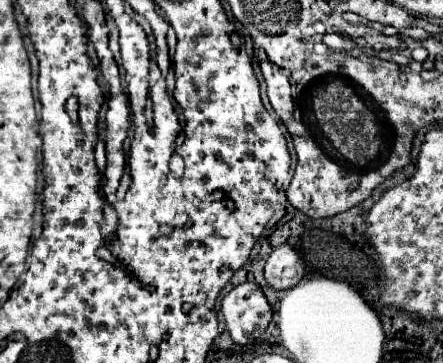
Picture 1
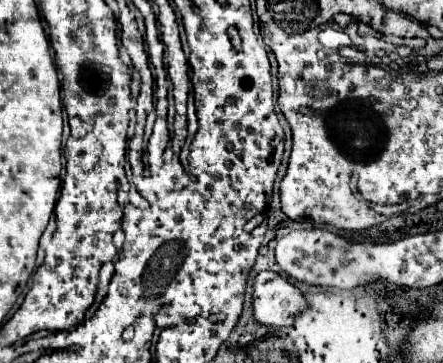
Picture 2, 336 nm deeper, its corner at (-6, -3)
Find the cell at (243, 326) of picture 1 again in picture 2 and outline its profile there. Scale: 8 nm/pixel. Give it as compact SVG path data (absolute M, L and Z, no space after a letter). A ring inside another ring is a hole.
M260 272L252 292L254 320L262 326L290 326L294 316L306 308L298 288L276 272Z

